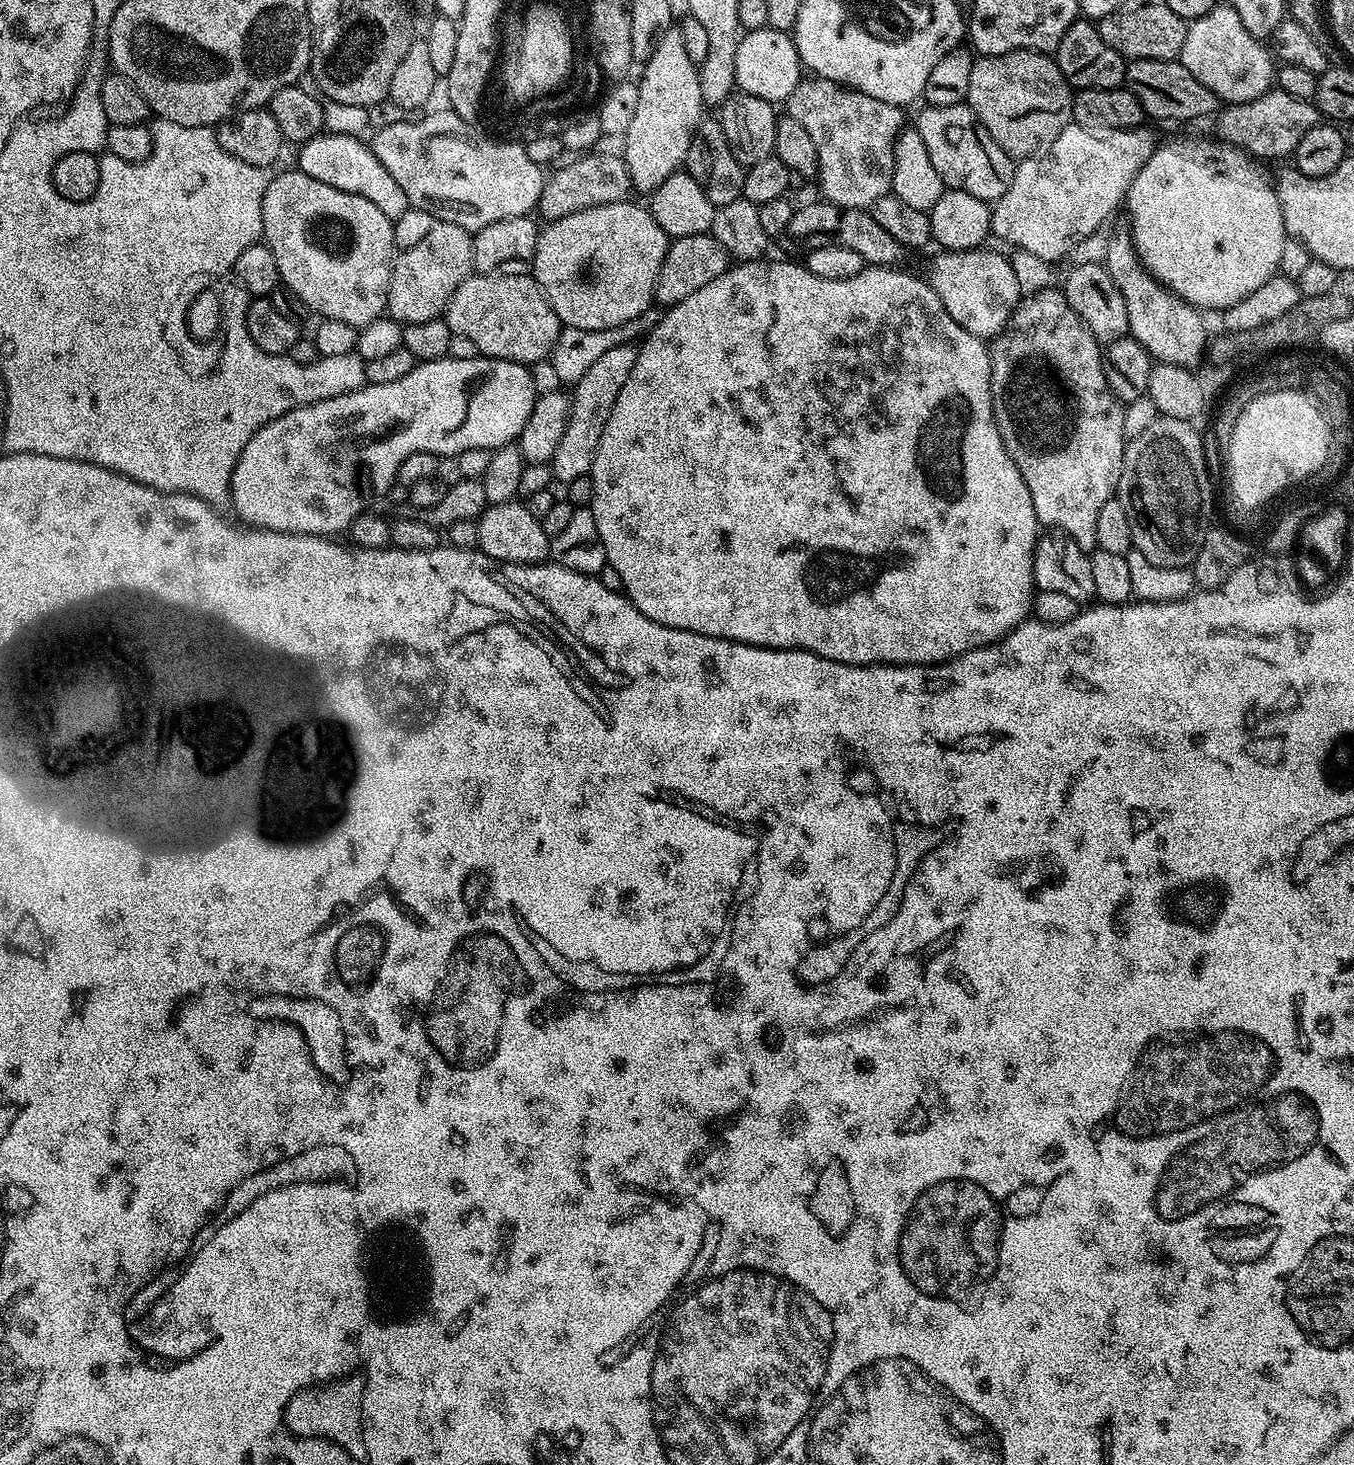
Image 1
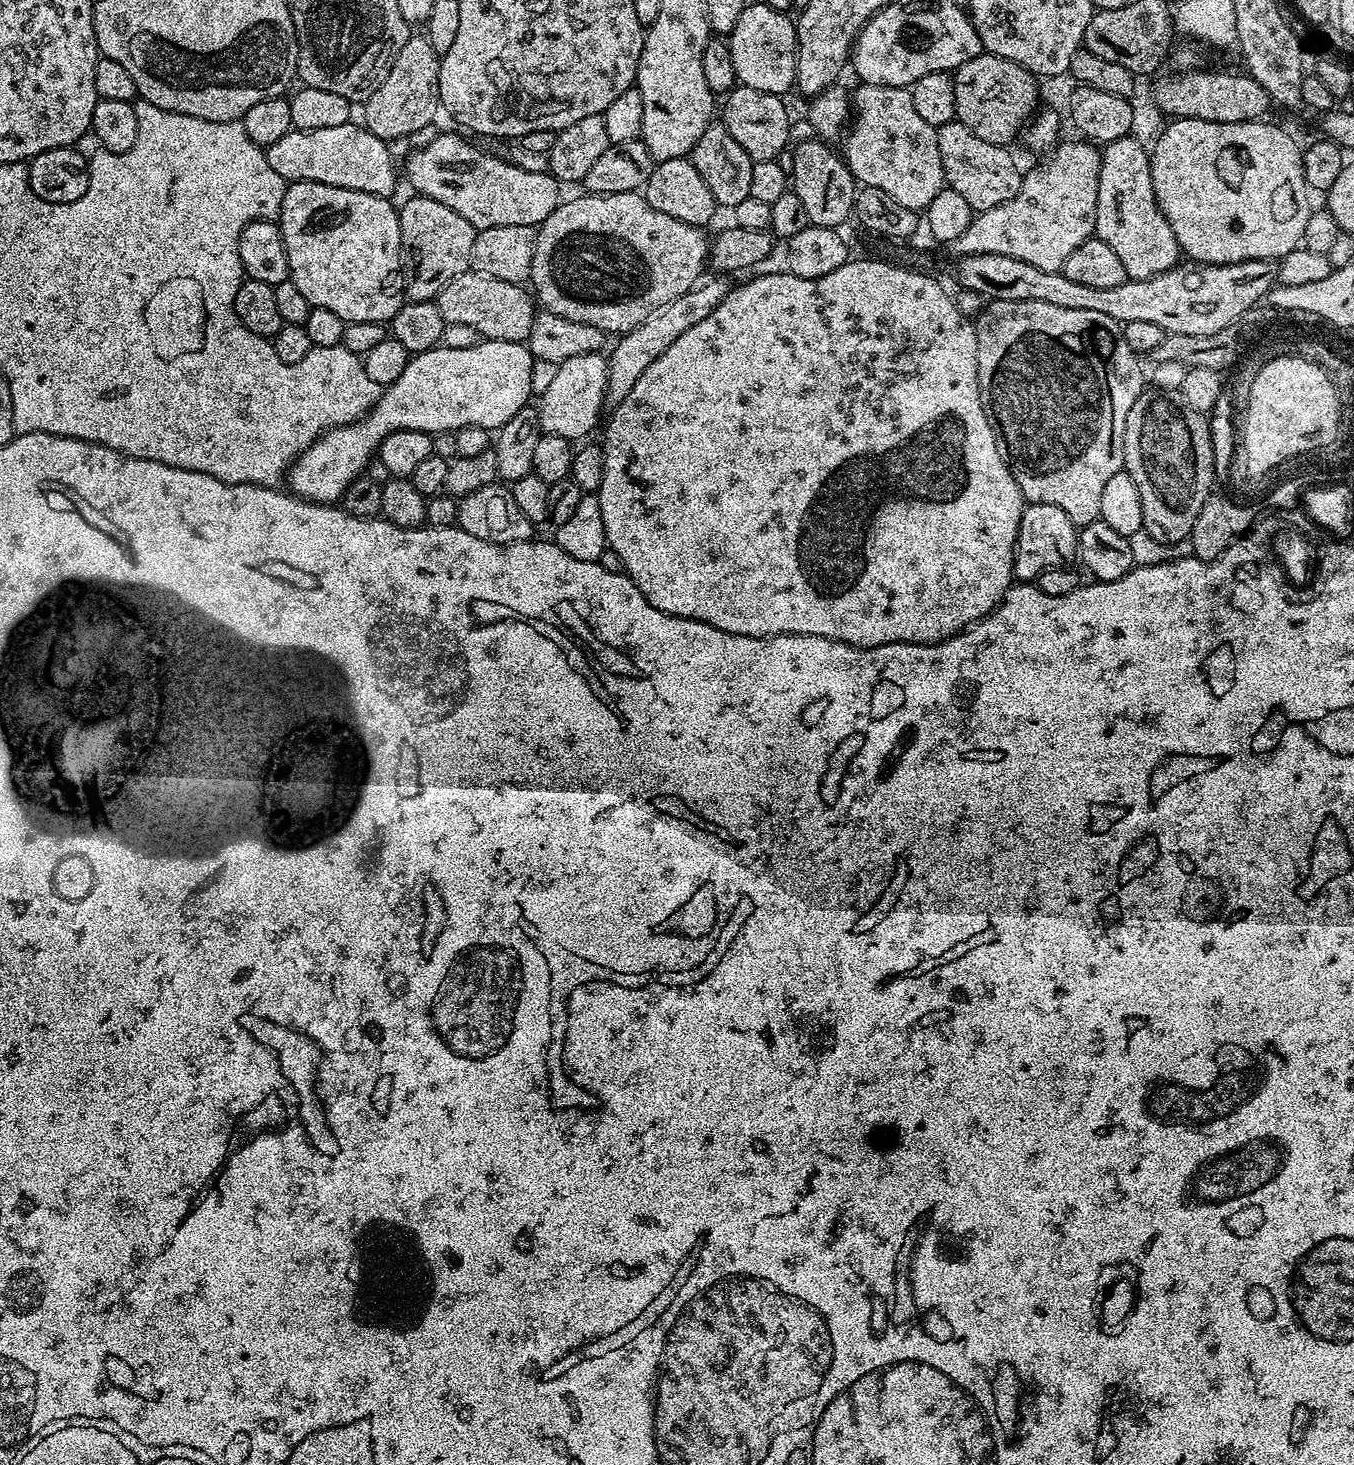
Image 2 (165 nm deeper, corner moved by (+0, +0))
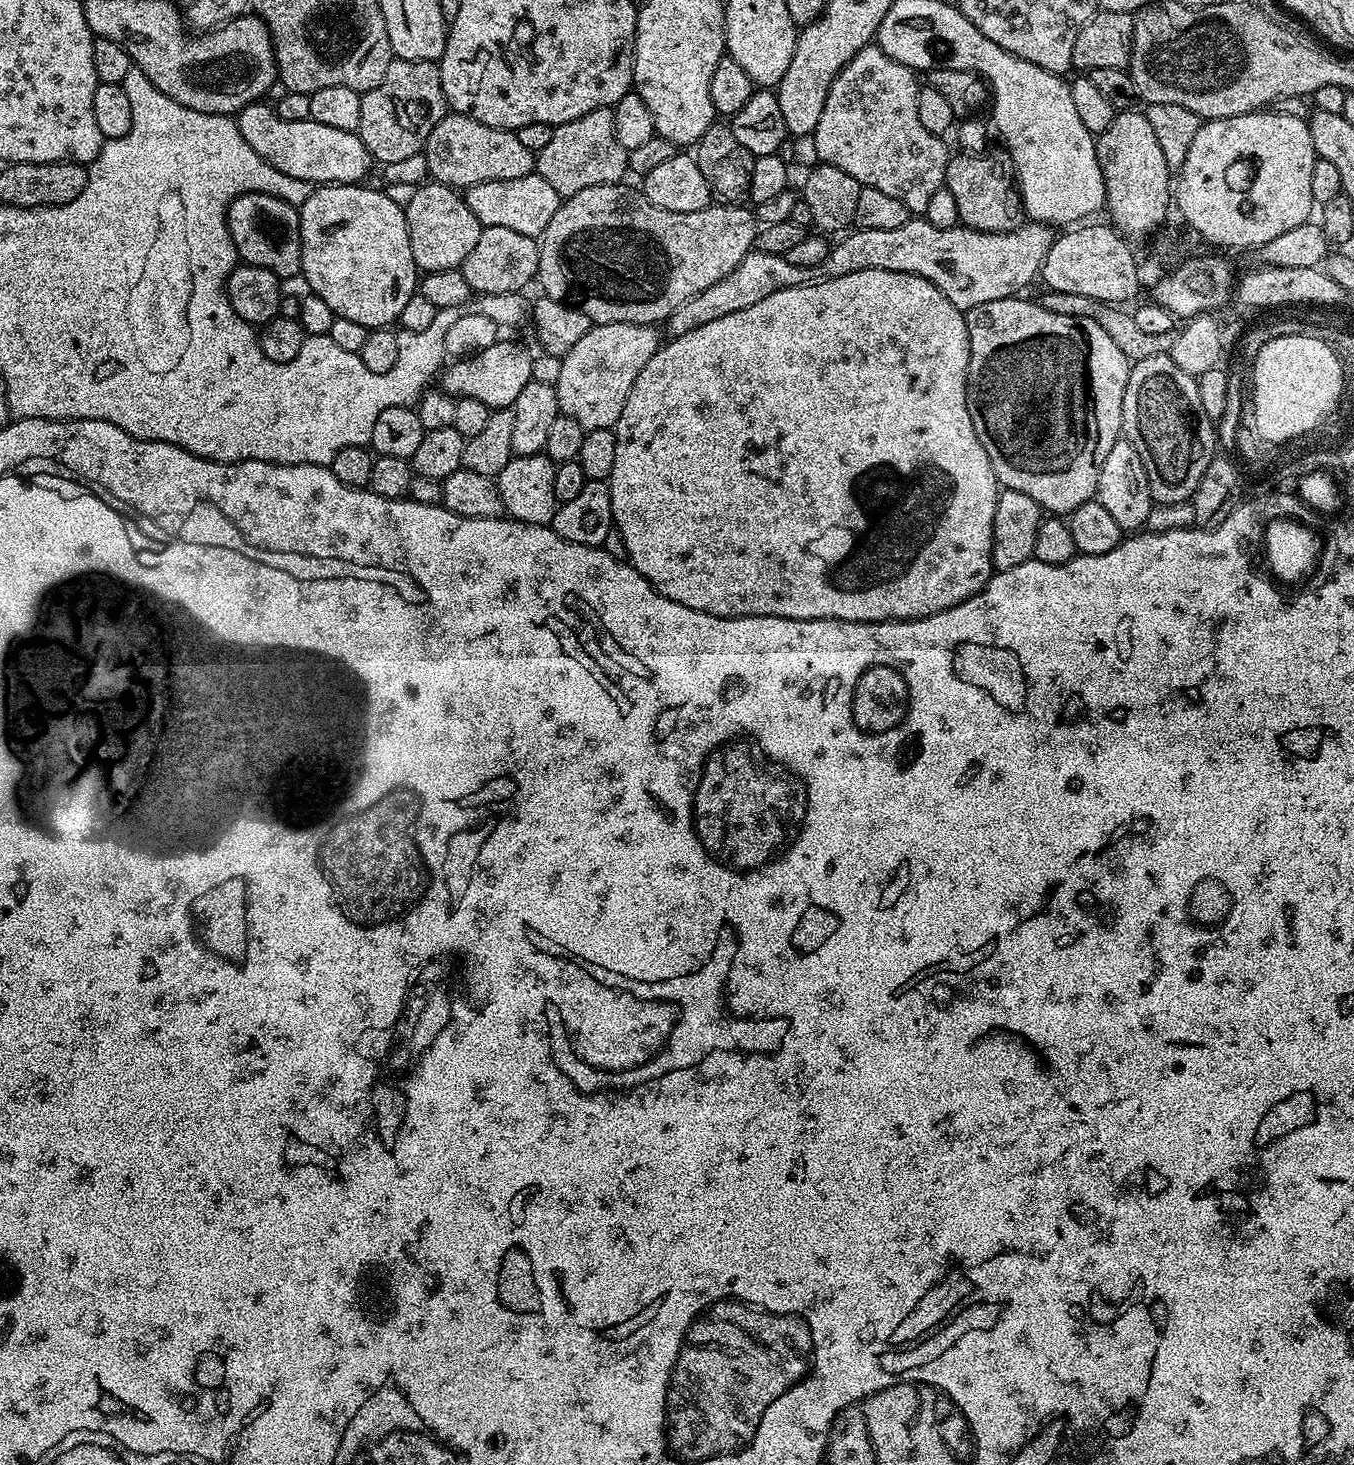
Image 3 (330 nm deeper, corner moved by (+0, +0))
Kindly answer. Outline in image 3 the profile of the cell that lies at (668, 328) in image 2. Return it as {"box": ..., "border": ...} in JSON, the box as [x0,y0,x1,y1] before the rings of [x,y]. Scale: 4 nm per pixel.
{"box":[666,218,1054,336],"border":[[[909,218],[894,230],[856,228],[841,235],[837,239],[840,241],[829,247],[826,258],[813,268],[794,266],[787,256],[753,250],[746,254],[741,264],[734,266],[730,274],[726,274],[726,278],[718,278],[714,286],[682,302],[666,321],[667,335],[681,336],[690,330],[698,330],[698,326],[706,326],[706,322],[714,322],[714,318],[747,310],[762,302],[762,298],[778,294],[778,290],[842,278],[842,274],[858,274],[858,270],[894,270],[921,276],[938,286],[954,306],[967,310],[982,306],[982,302],[998,302],[998,298],[1023,293],[1023,288],[1039,277],[1053,239],[1054,232],[1049,225],[1035,222],[1021,223],[1012,232],[979,232],[963,226],[939,228],[930,226],[930,222],[923,218]]]}

